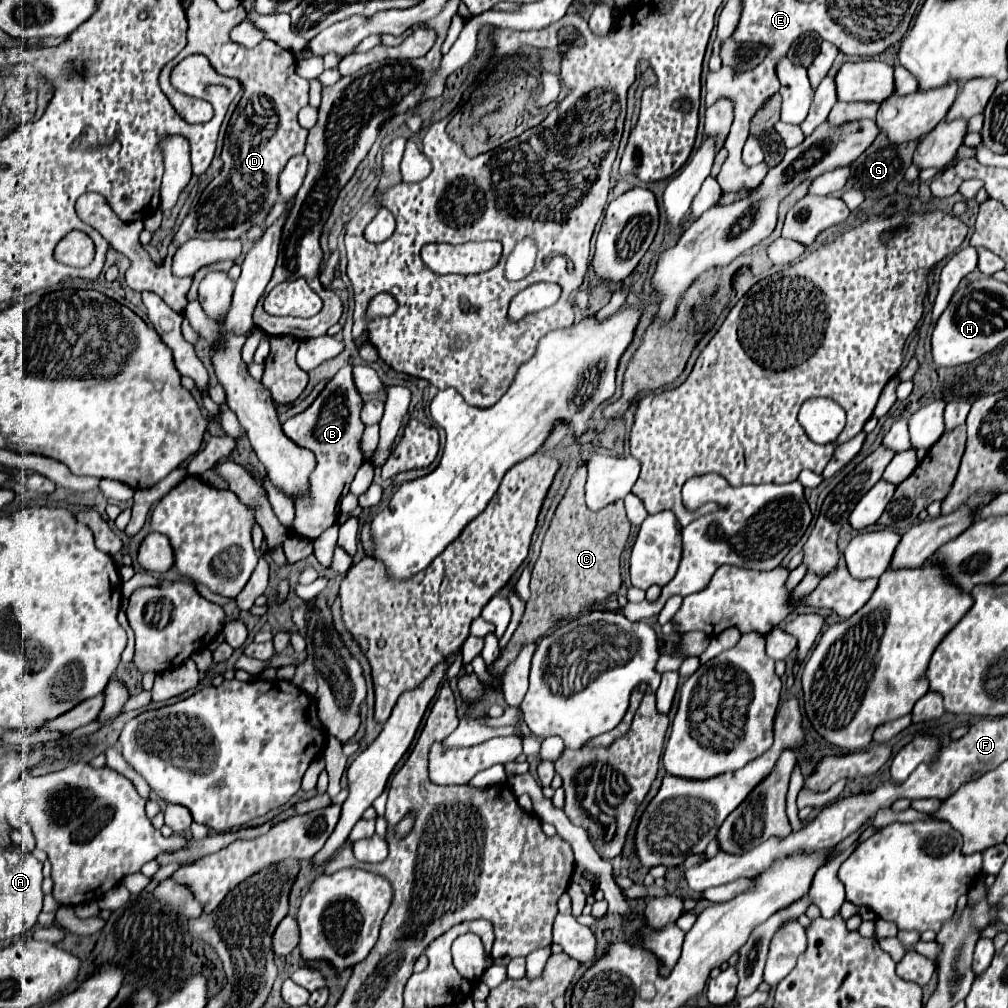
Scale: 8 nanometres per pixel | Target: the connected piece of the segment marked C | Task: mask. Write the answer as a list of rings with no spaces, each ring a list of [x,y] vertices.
[[[580,465],[576,475],[570,481],[570,487],[560,501],[550,529],[544,537],[540,559],[534,565],[530,591],[532,597],[526,603],[524,617],[510,639],[508,647],[500,653],[496,663],[490,667],[490,673],[500,681],[508,663],[518,657],[518,651],[524,643],[538,641],[542,635],[552,631],[556,623],[552,621],[556,615],[564,615],[566,619],[580,615],[580,611],[588,605],[602,603],[606,597],[614,595],[620,585],[620,553],[630,535],[630,521],[624,511],[624,503],[612,503],[606,509],[590,511],[584,503],[584,485],[586,485],[586,467]]]

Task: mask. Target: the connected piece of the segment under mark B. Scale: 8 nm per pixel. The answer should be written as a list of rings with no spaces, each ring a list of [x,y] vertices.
[[[346,365],[336,373],[336,377],[304,413],[288,419],[282,425],[288,439],[292,439],[298,447],[310,449],[316,455],[316,469],[308,477],[308,499],[294,501],[296,517],[290,533],[306,539],[316,539],[328,527],[332,527],[340,515],[340,499],[346,495],[358,467],[364,463],[360,451],[360,437],[364,431],[364,423],[360,423],[362,405],[364,401],[352,383],[352,365]]]

